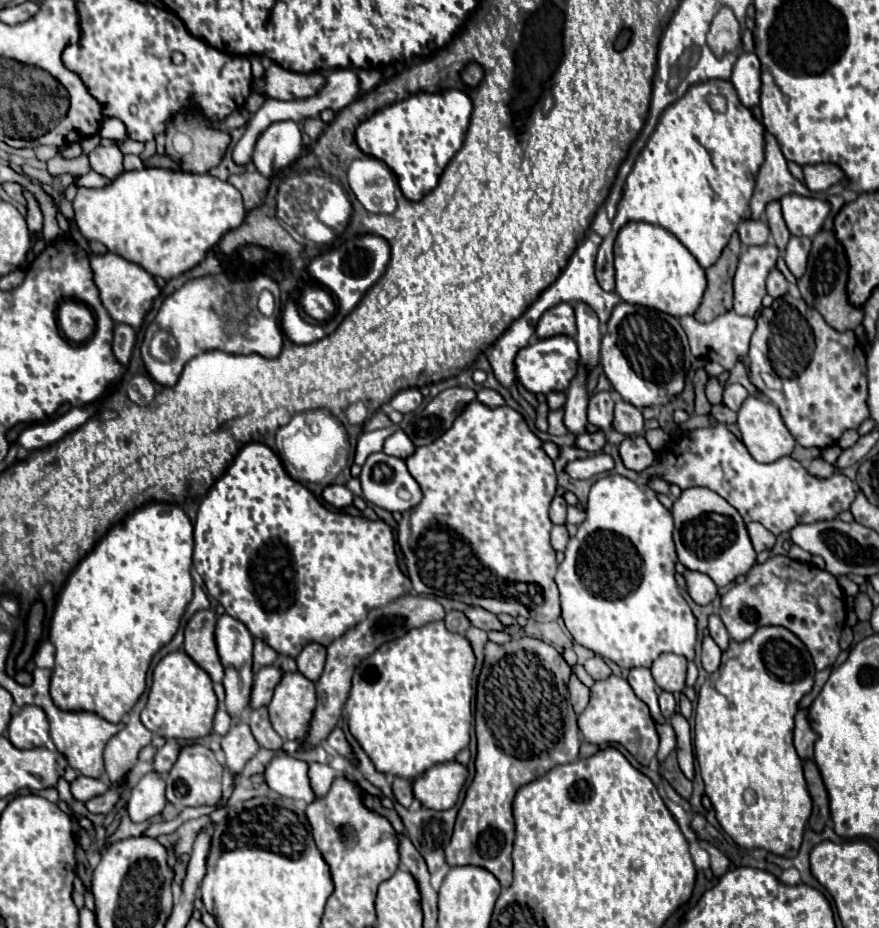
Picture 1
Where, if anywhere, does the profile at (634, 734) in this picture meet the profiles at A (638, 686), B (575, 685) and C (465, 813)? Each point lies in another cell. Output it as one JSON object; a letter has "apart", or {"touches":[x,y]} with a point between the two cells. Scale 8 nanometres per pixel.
{"A":{"touches":[641,699]},"B":{"touches":[587,702]},"C":{"touches":[578,727]}}

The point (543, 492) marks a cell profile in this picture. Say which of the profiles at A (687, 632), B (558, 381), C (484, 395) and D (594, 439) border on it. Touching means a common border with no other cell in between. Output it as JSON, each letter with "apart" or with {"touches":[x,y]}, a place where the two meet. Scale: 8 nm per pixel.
{"A":{"touches":[558,590]},"B":"apart","C":{"touches":[489,405]},"D":"apart"}

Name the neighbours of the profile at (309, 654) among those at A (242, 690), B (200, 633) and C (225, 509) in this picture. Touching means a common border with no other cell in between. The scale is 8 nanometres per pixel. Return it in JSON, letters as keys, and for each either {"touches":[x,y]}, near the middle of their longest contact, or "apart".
{"A":"apart","B":"apart","C":{"touches":[310,643]}}

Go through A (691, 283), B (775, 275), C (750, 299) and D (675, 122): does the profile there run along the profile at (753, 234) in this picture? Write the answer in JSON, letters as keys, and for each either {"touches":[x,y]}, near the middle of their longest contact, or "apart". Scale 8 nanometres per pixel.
{"A":"apart","B":"apart","C":{"touches":[756,245]},"D":{"touches":[739,222]}}

